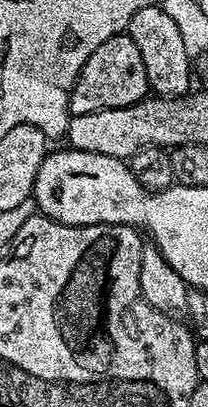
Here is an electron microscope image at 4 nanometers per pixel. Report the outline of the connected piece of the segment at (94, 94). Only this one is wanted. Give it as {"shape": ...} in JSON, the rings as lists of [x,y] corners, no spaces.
{"shape":[[[125,32],[114,34],[101,48],[97,48],[85,60],[75,89],[71,92],[71,114],[101,112],[102,109],[121,108],[133,105],[148,97],[147,73],[141,60],[141,52],[137,52],[137,44]]]}

